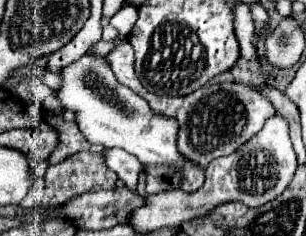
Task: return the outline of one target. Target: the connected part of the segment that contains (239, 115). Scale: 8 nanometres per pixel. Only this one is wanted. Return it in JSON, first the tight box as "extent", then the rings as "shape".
{"extent":[108,40,276,168],"shape":[[[122,40],[108,56],[108,66],[112,68],[114,76],[120,84],[132,88],[138,96],[142,96],[148,106],[154,110],[154,114],[166,114],[168,118],[178,120],[178,152],[184,154],[186,160],[206,168],[214,158],[228,156],[236,148],[240,148],[244,142],[248,142],[254,134],[258,134],[268,118],[276,114],[272,102],[264,96],[260,88],[238,84],[238,82],[218,82],[208,84],[188,96],[182,98],[170,98],[170,96],[156,96],[152,92],[146,92],[140,80],[134,74],[134,50],[128,40]]]}

